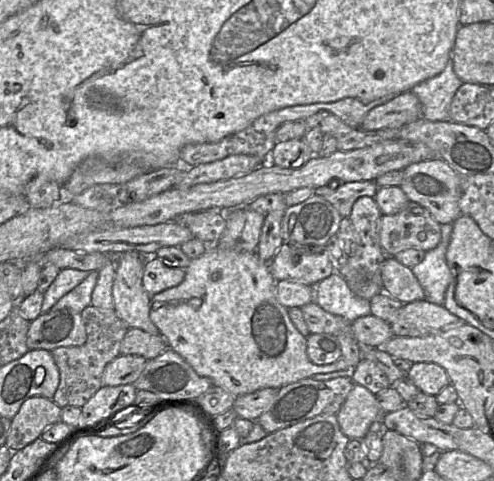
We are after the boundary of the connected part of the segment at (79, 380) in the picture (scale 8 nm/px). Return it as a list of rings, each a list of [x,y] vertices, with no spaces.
[[[87,306],[81,312],[87,340],[81,346],[58,347],[51,351],[59,370],[59,386],[53,401],[59,407],[68,405],[82,407],[101,387],[101,376],[106,365],[120,355],[121,342],[129,327],[114,309]]]

